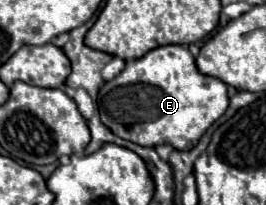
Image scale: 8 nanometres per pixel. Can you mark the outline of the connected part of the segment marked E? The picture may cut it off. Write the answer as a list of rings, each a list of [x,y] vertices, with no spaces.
[[[165,45],[149,51],[141,59],[127,61],[125,69],[99,89],[97,103],[99,103],[101,121],[121,139],[133,141],[143,147],[169,143],[179,151],[189,151],[197,145],[199,137],[225,113],[229,97],[227,97],[227,85],[223,81],[197,71],[195,57],[189,53],[185,45]]]

